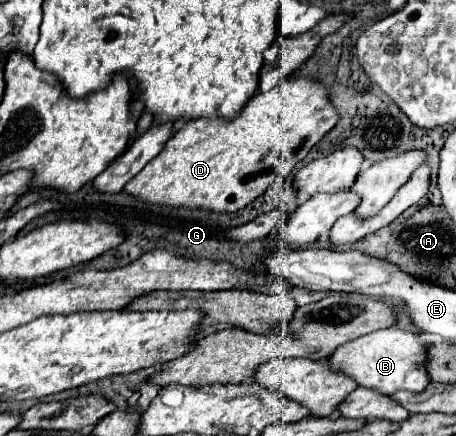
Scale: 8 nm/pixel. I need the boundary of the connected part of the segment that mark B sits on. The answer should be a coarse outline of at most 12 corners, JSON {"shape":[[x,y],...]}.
{"shape":[[389,327],[329,357],[357,385],[421,393],[429,345]]}

